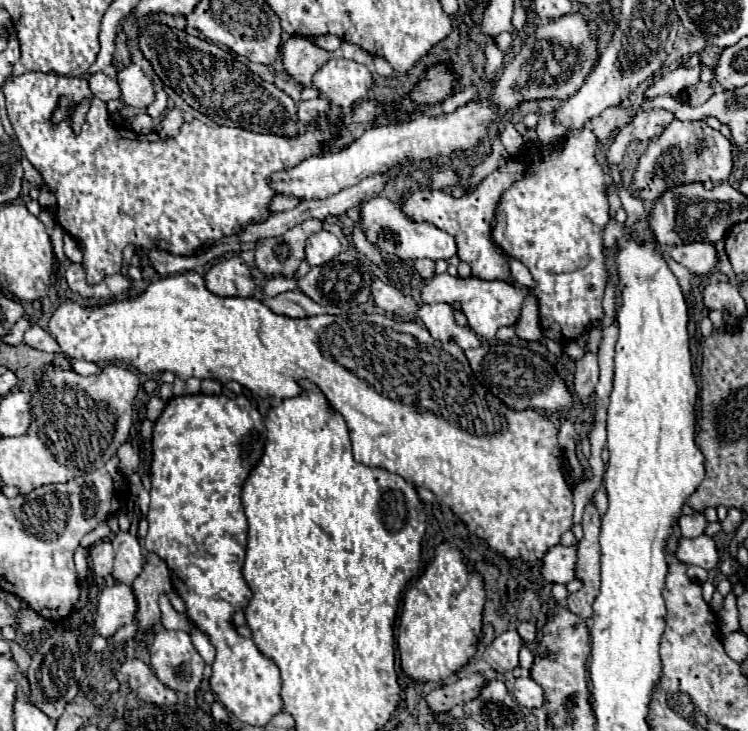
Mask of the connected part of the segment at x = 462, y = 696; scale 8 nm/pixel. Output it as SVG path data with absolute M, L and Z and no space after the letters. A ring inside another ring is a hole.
M472 673L470 677L462 677L462 679L458 677L454 681L444 683L442 687L426 691L424 699L432 713L444 713L444 711L450 711L452 705L462 705L466 701L476 699L484 683L486 679L482 675Z

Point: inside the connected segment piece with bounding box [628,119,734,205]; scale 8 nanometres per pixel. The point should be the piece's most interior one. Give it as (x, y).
(687, 151)

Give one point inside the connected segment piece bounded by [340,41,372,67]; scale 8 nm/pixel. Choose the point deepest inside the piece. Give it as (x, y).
(351, 51)

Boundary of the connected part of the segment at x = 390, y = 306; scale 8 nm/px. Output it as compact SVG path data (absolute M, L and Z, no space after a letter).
M380 279L372 281L372 299L374 303L384 309L386 313L390 315L396 315L396 317L402 317L406 315L408 311L408 321L414 321L416 319L416 311L418 311L418 303L414 301L414 297L406 297L402 291L398 291L396 287L392 285L386 285L382 283Z

